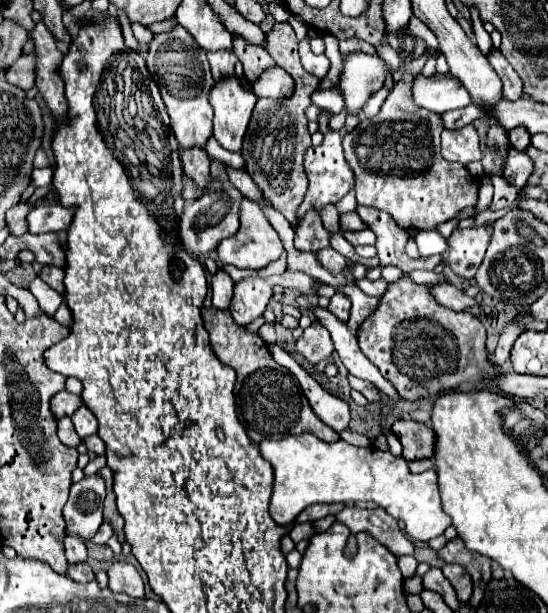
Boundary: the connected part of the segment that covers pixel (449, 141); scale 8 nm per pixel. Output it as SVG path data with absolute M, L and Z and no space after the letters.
M465 127L459 131L443 131L441 133L441 155L447 161L457 161L463 165L475 159L481 159L477 129Z

